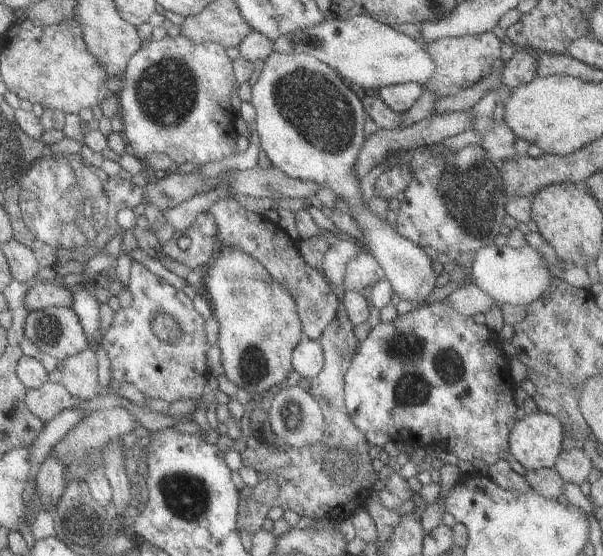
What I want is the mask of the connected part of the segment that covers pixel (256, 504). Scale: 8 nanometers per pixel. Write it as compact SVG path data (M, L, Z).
M338 306L334 320L324 328L320 338L317 338L323 354L322 370L312 378L300 377L297 384L320 407L324 419L324 432L320 440L310 446L290 448L277 437L261 437L258 433L258 446L239 452L241 466L266 474L265 480L258 481L255 486L244 485L238 491L235 526L239 533L248 532L253 535L261 528L262 520L272 507L294 511L304 518L332 520L332 510L340 510L346 502L357 502L358 506L362 506L369 495L371 486L377 479L377 473L370 464L372 460L368 456L366 442L369 438L350 422L343 404L342 378L352 354L358 348L352 327L343 306Z

